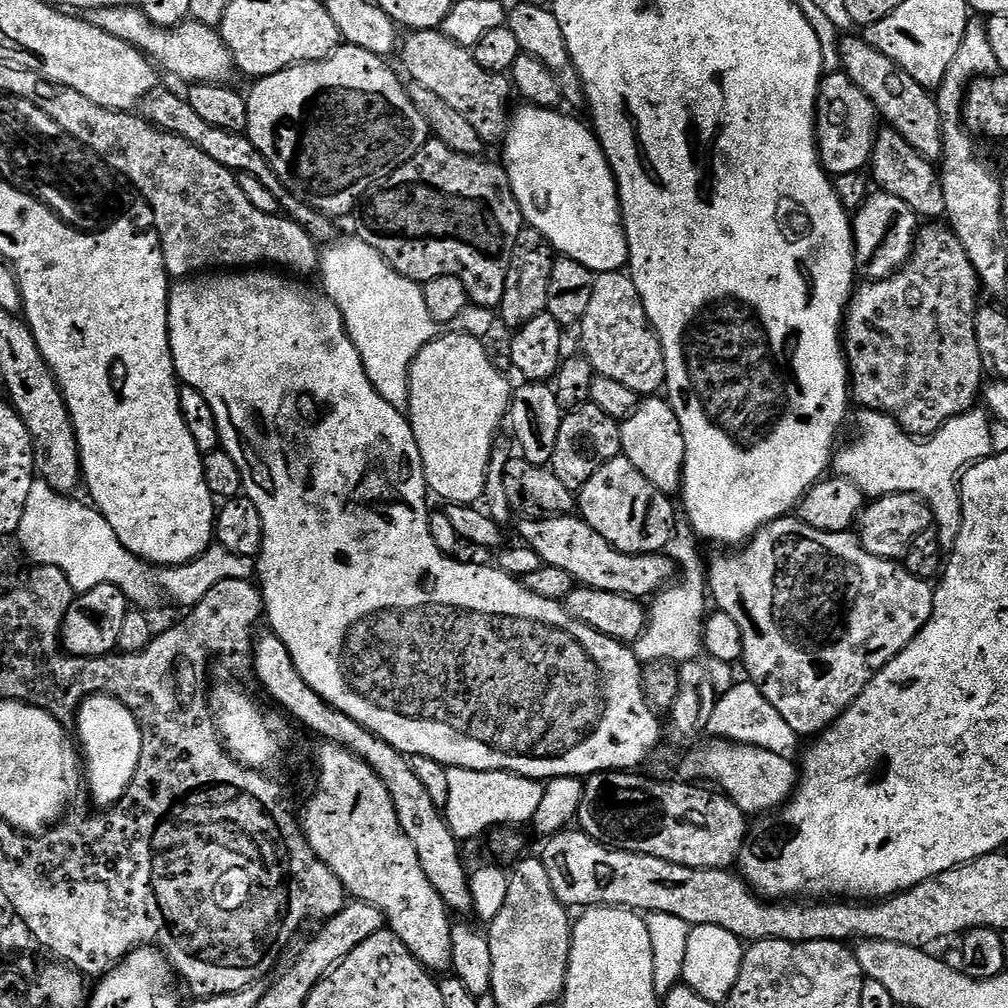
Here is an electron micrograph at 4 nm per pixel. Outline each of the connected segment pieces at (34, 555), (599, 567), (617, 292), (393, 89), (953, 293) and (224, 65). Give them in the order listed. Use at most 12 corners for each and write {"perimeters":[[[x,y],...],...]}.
{"perimeters":[[[33,479],[16,539],[73,593],[191,610],[256,560],[213,546],[146,566],[91,503]],[[579,514],[521,519],[520,540],[577,585],[643,601],[678,572],[620,552]],[[627,271],[599,273],[578,325],[597,376],[652,398],[666,362]],[[385,57],[259,77],[246,135],[341,218],[430,139]],[[947,225],[853,291],[850,396],[917,438],[973,411],[982,285]],[[139,6],[93,8],[98,30],[133,44],[185,85],[238,69],[219,31],[155,24]]]}

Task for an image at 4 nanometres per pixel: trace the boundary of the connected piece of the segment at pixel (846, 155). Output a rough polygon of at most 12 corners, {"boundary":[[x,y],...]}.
{"boundary":[[843,70],[821,79],[816,145],[833,178],[869,167],[874,102]]}

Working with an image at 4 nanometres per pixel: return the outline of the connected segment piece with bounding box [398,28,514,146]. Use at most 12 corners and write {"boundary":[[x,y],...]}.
{"boundary":[[443,30],[409,31],[407,79],[426,86],[499,145],[511,79],[482,70]]}

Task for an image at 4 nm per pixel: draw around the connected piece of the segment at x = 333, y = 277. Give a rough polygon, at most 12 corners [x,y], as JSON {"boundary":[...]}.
{"boundary":[[365,240],[320,253],[374,390],[407,409],[438,335],[424,289]]}

